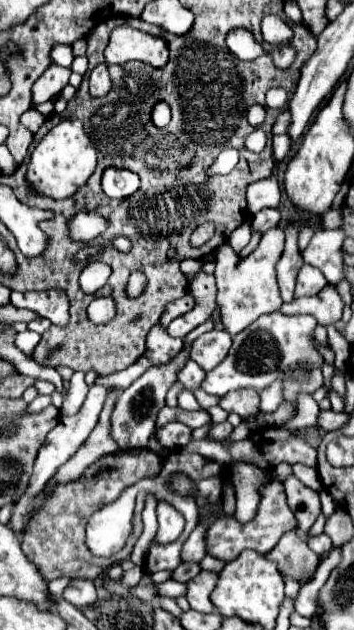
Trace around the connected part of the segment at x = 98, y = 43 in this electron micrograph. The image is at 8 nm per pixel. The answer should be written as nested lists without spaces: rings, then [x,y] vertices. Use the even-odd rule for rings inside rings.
[[[109,18],[107,22],[101,22],[89,36],[87,36],[87,52],[89,52],[89,70],[95,68],[95,64],[103,64],[103,50],[109,40],[109,32],[113,26],[123,24],[123,18]]]

